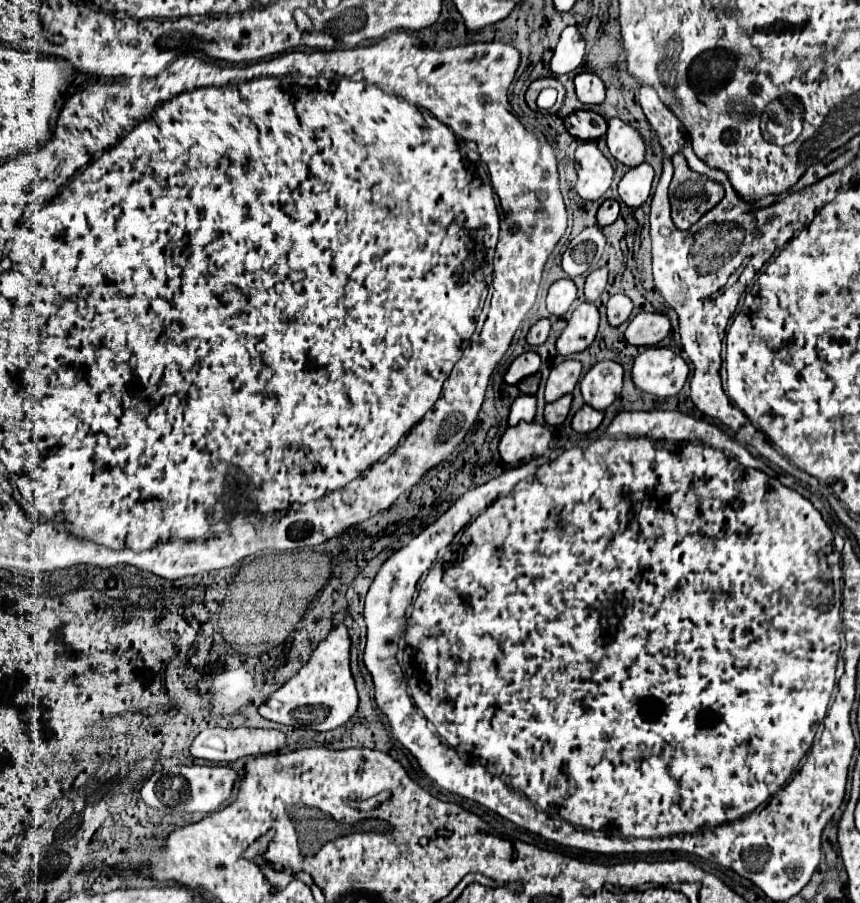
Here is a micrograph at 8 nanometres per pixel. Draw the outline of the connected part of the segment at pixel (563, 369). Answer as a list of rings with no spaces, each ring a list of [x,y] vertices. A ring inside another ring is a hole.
[[[563,360],[557,364],[547,380],[545,388],[545,402],[555,402],[565,394],[571,394],[575,384],[579,382],[581,376],[581,362],[577,360]]]

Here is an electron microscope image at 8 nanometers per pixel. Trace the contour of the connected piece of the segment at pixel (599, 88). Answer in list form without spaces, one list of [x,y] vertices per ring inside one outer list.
[[[581,72],[575,76],[575,94],[583,104],[601,104],[605,100],[605,86],[597,74]]]

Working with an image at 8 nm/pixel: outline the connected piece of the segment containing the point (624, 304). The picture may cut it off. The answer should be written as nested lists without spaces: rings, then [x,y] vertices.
[[[613,294],[607,302],[607,318],[611,326],[623,324],[633,310],[633,302],[625,294]]]

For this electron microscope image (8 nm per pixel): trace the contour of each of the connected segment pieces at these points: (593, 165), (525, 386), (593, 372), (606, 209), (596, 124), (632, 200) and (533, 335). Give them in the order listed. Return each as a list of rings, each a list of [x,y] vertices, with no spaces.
[[[583,142],[575,150],[575,170],[575,190],[583,200],[599,200],[609,190],[613,168],[595,142]]]
[[[535,374],[535,376],[529,376],[529,378],[521,380],[517,386],[523,394],[535,394],[537,386],[539,386],[539,380],[541,380],[541,374]]]
[[[597,362],[579,382],[587,404],[605,410],[619,396],[623,386],[623,368],[615,362]]]
[[[605,200],[597,212],[597,224],[603,228],[603,226],[609,226],[617,220],[619,216],[619,202],[617,200]]]
[[[579,110],[565,118],[565,128],[571,136],[575,136],[579,140],[597,140],[605,134],[607,122],[605,122],[605,118],[601,118],[595,112]]]
[[[647,162],[631,168],[619,182],[619,196],[621,196],[621,200],[629,208],[641,206],[649,198],[651,182],[653,182],[653,168]]]
[[[541,318],[537,324],[531,326],[531,330],[529,330],[529,334],[527,334],[527,342],[529,342],[531,346],[543,344],[543,342],[547,340],[547,336],[549,336],[549,330],[551,330],[549,318]]]

